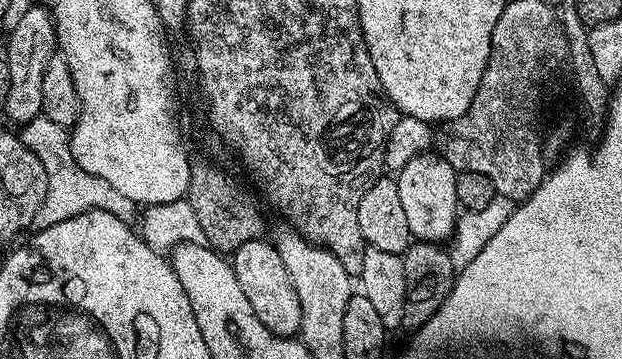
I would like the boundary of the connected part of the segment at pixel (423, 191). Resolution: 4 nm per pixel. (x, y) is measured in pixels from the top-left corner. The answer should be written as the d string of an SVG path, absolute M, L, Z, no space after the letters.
M425 153L414 157L395 176L398 193L402 196L402 210L406 212L406 221L410 224L413 236L426 243L443 244L451 240L452 231L456 227L458 204L456 202L456 177L458 172L444 160L443 154Z

